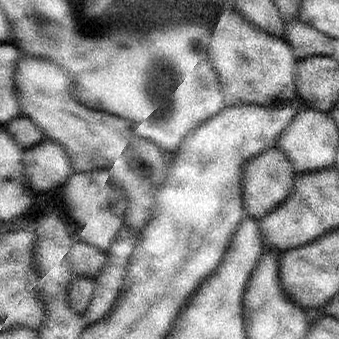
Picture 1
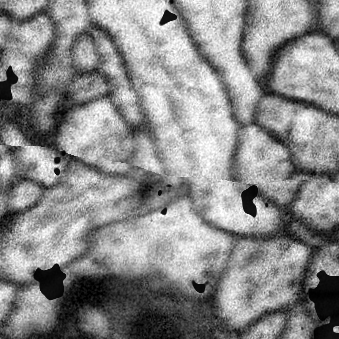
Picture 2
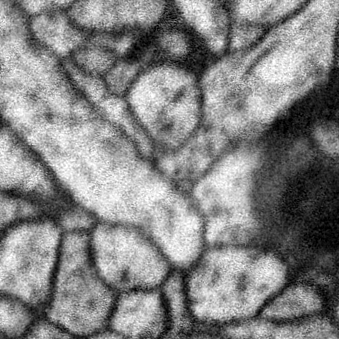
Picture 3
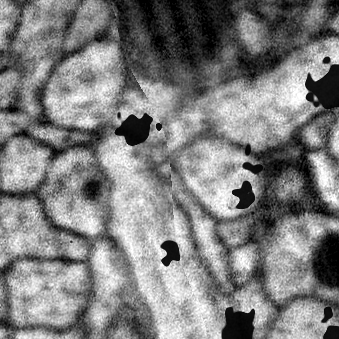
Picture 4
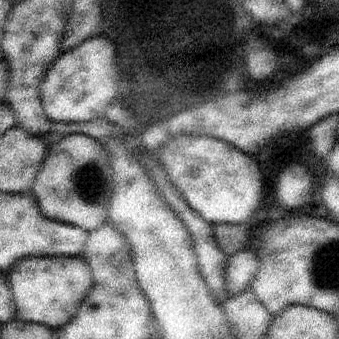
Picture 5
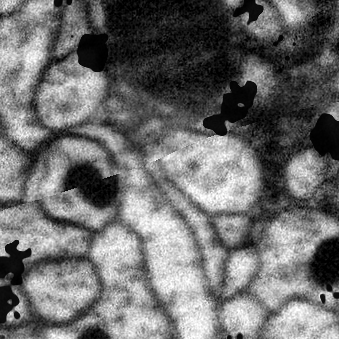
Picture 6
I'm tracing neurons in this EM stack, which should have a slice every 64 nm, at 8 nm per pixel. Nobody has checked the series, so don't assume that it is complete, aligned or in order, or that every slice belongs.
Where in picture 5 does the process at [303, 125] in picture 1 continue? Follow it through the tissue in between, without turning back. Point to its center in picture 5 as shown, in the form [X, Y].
[17, 156]

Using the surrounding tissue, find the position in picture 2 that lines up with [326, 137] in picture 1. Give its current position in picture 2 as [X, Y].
[337, 216]

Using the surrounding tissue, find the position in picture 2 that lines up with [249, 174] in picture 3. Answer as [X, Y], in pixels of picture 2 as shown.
[153, 247]

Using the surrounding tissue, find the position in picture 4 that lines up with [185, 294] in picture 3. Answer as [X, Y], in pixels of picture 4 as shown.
[59, 123]

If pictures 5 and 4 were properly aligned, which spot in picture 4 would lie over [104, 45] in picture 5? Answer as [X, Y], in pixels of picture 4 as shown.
[106, 54]

